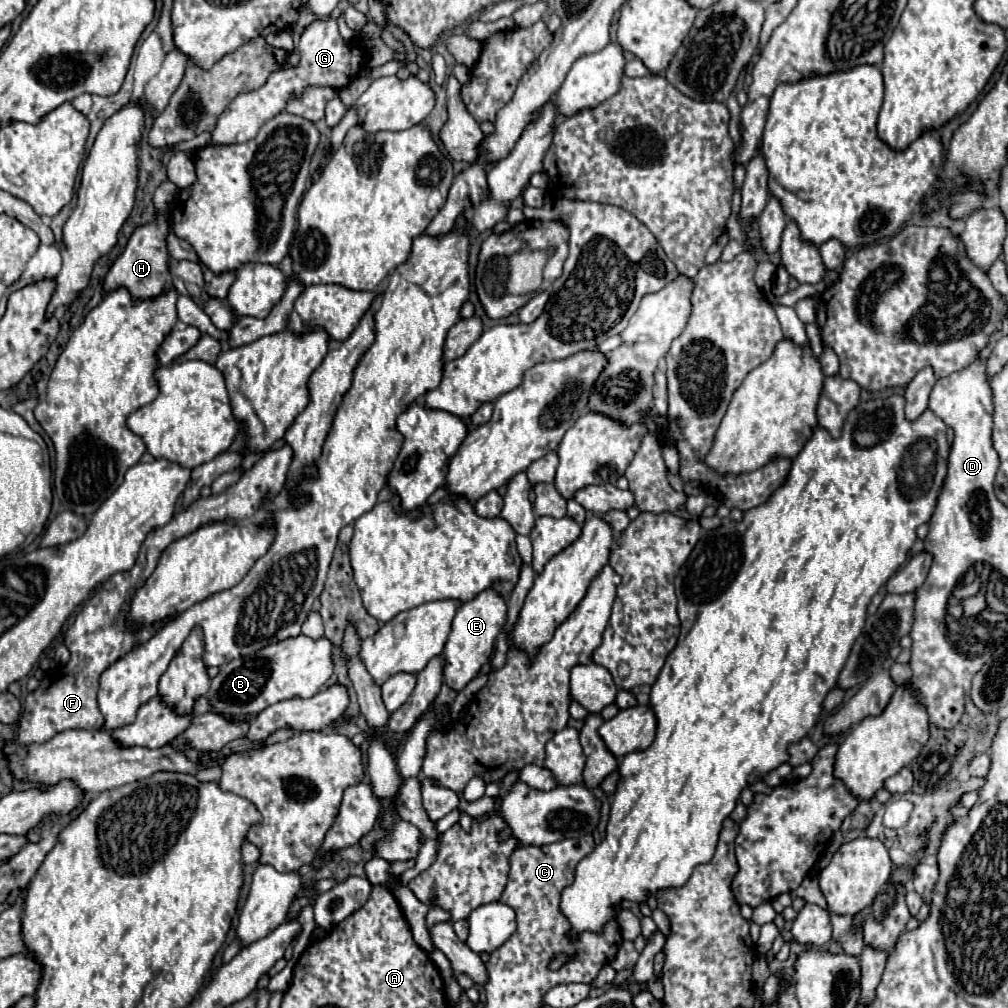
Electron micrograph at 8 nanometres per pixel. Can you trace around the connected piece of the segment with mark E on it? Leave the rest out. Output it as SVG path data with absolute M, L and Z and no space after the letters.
M491 589L479 593L473 601L467 601L457 609L451 633L449 633L445 649L443 649L443 659L445 659L443 681L449 689L453 689L457 693L463 691L465 685L477 677L483 663L487 663L491 659L493 649L495 649L495 639L503 629L505 617L507 617L505 599Z

